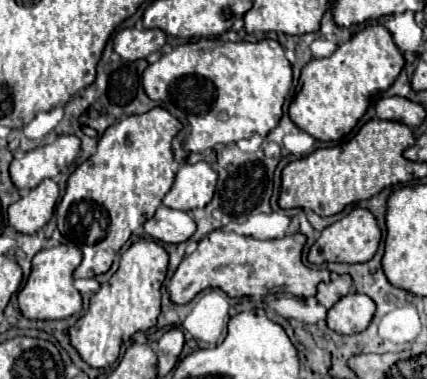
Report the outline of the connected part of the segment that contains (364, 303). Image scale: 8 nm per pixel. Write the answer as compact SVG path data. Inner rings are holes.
M346 294L342 300L338 300L330 310L328 310L328 328L338 332L338 334L356 334L362 332L372 316L374 316L376 304L372 298L366 294Z

